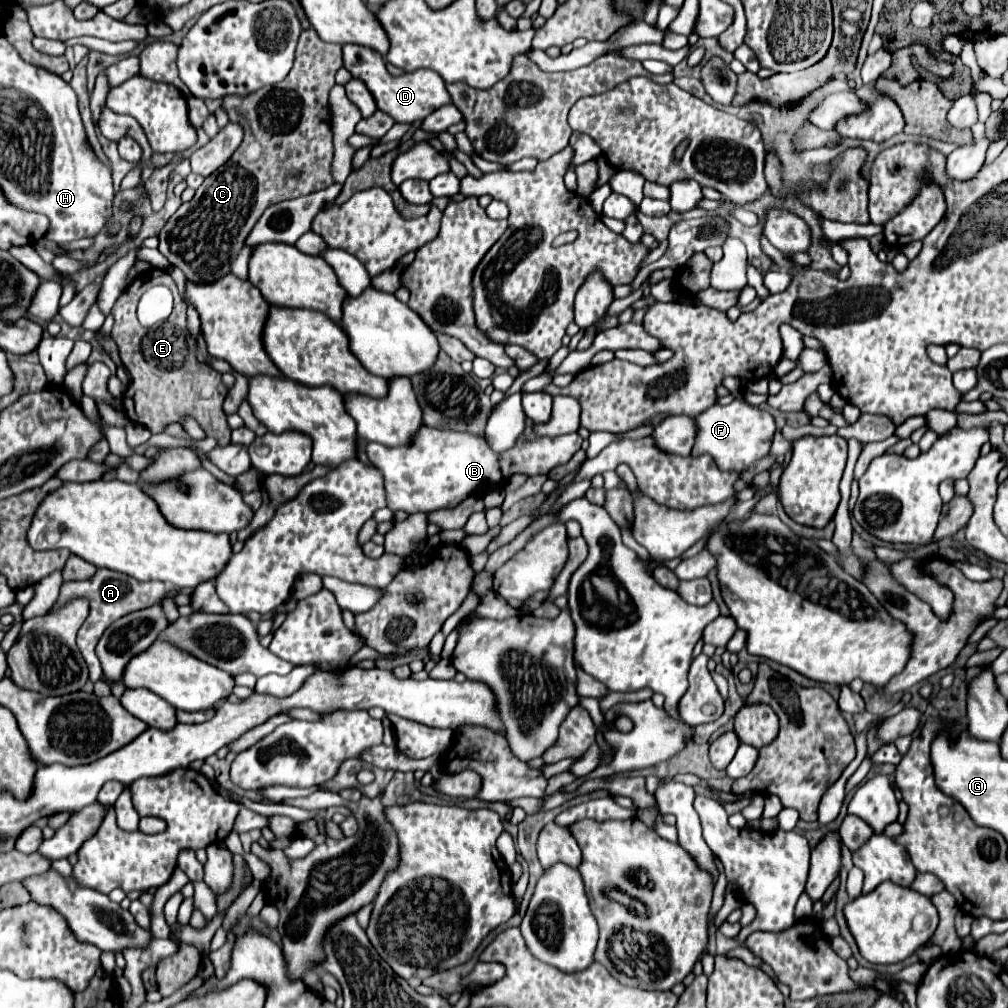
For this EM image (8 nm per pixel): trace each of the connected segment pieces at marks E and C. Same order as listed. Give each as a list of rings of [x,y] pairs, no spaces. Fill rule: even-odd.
[[[157,268],[139,274],[115,302],[111,310],[115,316],[111,336],[117,342],[121,362],[131,376],[131,382],[125,392],[123,412],[131,422],[145,426],[151,434],[163,432],[171,422],[183,424],[183,418],[195,418],[207,436],[213,436],[219,442],[219,446],[227,446],[231,442],[231,428],[227,424],[221,406],[229,388],[223,384],[221,374],[217,370],[201,366],[195,360],[195,340],[187,330],[185,310],[187,304],[181,300],[173,278]],[[159,280],[163,280],[163,284],[167,282],[171,284],[175,296],[175,308],[163,326],[145,330],[139,324],[135,310],[143,294],[142,290],[147,290],[149,284],[159,284]]]
[[[313,28],[305,30],[299,38],[299,44],[297,44],[297,52],[295,52],[295,64],[289,72],[289,76],[285,80],[281,80],[279,84],[275,86],[265,86],[245,98],[237,98],[237,96],[225,96],[223,98],[223,110],[227,112],[227,116],[231,118],[231,122],[237,122],[243,126],[245,130],[245,138],[243,138],[243,144],[239,146],[239,150],[231,156],[231,162],[227,162],[225,166],[221,166],[217,172],[213,172],[211,176],[205,178],[205,182],[199,186],[195,198],[191,202],[185,202],[181,204],[181,208],[169,218],[169,222],[163,226],[161,234],[159,234],[159,252],[177,268],[183,270],[183,274],[191,280],[191,282],[213,282],[225,274],[229,274],[229,262],[237,256],[239,248],[243,246],[243,240],[247,238],[247,234],[251,232],[251,228],[255,226],[255,222],[259,220],[259,216],[263,214],[265,208],[269,208],[271,204],[277,204],[281,200],[291,200],[291,198],[297,198],[297,196],[305,196],[305,194],[311,194],[311,192],[317,192],[317,190],[323,190],[327,186],[333,184],[333,178],[331,178],[331,160],[333,160],[333,142],[331,142],[331,128],[329,128],[329,90],[335,86],[335,72],[343,66],[343,60],[341,60],[341,46],[337,44],[329,44],[329,42],[323,42],[317,32]]]

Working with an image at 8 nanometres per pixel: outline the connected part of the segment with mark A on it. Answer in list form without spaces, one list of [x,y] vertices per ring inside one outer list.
[[[97,568],[93,578],[87,578],[87,580],[81,580],[81,582],[65,582],[61,586],[61,596],[55,604],[55,608],[65,604],[69,598],[79,598],[79,596],[87,598],[89,606],[91,606],[87,620],[83,622],[83,626],[77,632],[77,646],[79,646],[85,662],[87,662],[91,682],[97,682],[103,676],[99,658],[95,656],[95,646],[97,646],[101,634],[105,632],[105,628],[109,624],[113,624],[117,618],[121,618],[123,614],[153,606],[155,602],[159,602],[163,598],[163,594],[165,594],[165,584],[163,582],[139,582],[139,580],[127,576],[127,574],[113,572],[113,570],[107,570],[107,568]]]

